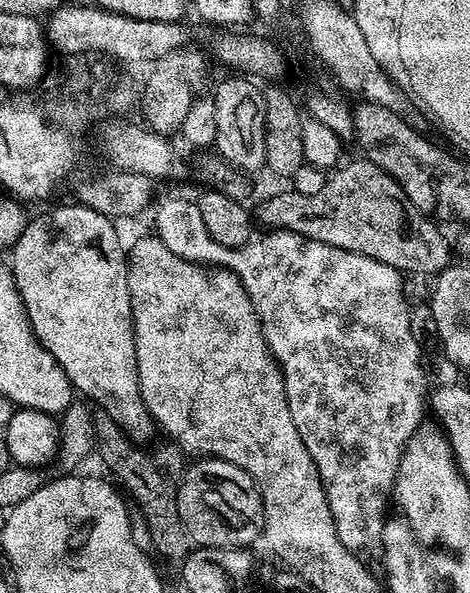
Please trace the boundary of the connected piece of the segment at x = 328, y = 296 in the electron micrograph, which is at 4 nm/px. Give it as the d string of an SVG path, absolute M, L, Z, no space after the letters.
M193 198L164 200L158 207L158 216L154 219L154 227L153 230L158 238L164 241L164 245L168 249L172 249L172 253L176 253L176 257L184 257L189 263L213 265L215 268L225 269L238 276L256 309L258 320L262 323L262 335L266 339L268 349L274 355L279 369L282 370L284 389L288 397L288 409L292 413L292 421L296 424L296 430L300 433L300 441L304 441L308 453L312 453L312 461L316 461L316 469L320 473L322 484L326 486L326 496L336 525L336 533L340 537L344 549L348 549L352 554L359 557L367 557L366 555L372 554L381 543L382 546L384 543L384 532L388 527L386 506L389 508L392 503L400 457L404 453L407 441L414 436L415 431L423 422L422 410L425 412L428 407L428 387L426 391L426 371L422 368L422 351L418 348L418 339L414 336L413 325L410 324L410 311L406 308L406 295L402 292L403 272L392 269L392 265L384 265L384 261L372 261L372 257L364 257L360 253L352 253L348 249L336 249L332 245L312 241L303 235L277 229L267 230L265 232L267 235L263 239L255 238L245 247L225 247L210 236L208 229L204 229L200 209Z

